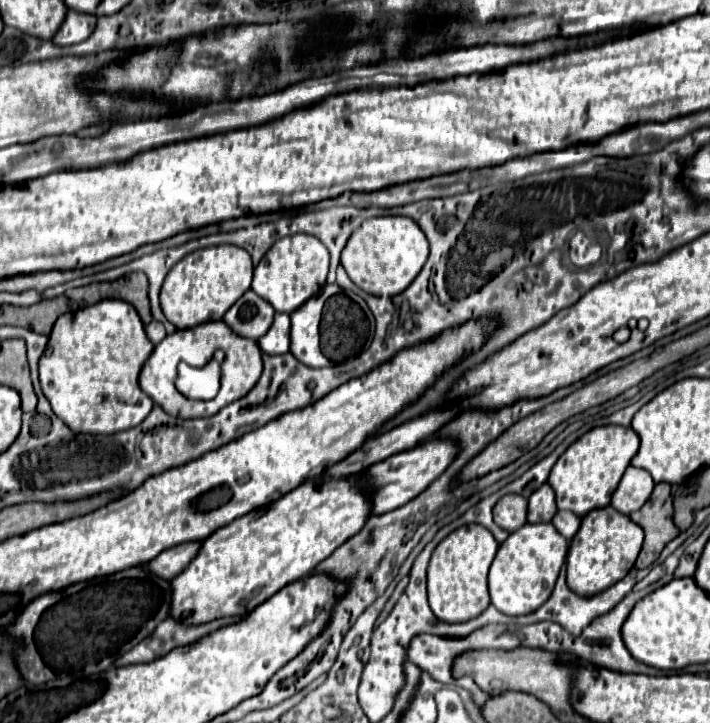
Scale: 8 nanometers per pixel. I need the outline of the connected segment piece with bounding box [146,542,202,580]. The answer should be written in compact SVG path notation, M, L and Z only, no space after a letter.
M202 542L178 544L174 548L158 554L158 558L154 558L154 562L150 562L146 566L148 566L148 570L154 570L154 574L158 574L160 578L172 580L190 564L190 560L194 560L194 556L198 556L200 548L202 548Z

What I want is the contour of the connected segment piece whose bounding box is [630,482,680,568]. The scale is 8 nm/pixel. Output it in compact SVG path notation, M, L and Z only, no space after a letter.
M656 484L650 500L642 506L642 510L630 514L630 518L640 524L646 534L642 552L636 560L636 568L648 568L658 560L664 546L680 534L672 520L670 484Z

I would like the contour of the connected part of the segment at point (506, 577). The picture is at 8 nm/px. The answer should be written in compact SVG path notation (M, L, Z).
M524 524L520 530L512 532L498 548L498 554L490 566L488 588L492 604L508 614L522 616L538 610L552 594L558 572L564 564L564 556L568 550L566 538L548 524Z

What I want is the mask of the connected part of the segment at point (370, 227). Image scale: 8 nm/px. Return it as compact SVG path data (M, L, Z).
M380 216L362 222L342 250L342 266L350 280L374 296L396 296L404 292L420 274L426 258L428 240L418 224L408 216Z

